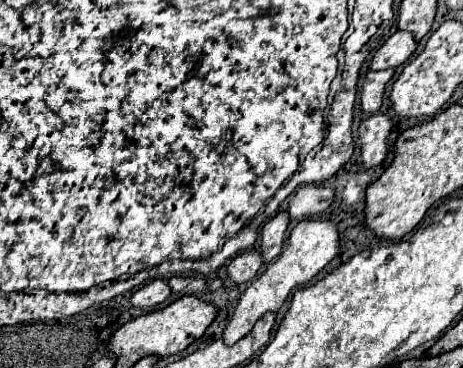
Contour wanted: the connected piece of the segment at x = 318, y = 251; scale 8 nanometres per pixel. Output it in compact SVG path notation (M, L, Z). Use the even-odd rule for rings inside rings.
M303 220L303 222L299 222L293 228L289 242L285 244L279 258L273 264L269 264L269 268L257 280L253 280L251 286L243 292L237 310L235 310L229 326L225 328L223 342L229 346L239 342L245 334L251 332L253 324L265 312L277 312L283 306L283 302L287 300L287 296L291 294L291 290L295 290L303 284L309 284L337 256L337 252L339 252L339 230L337 230L335 222L331 222L331 220Z

